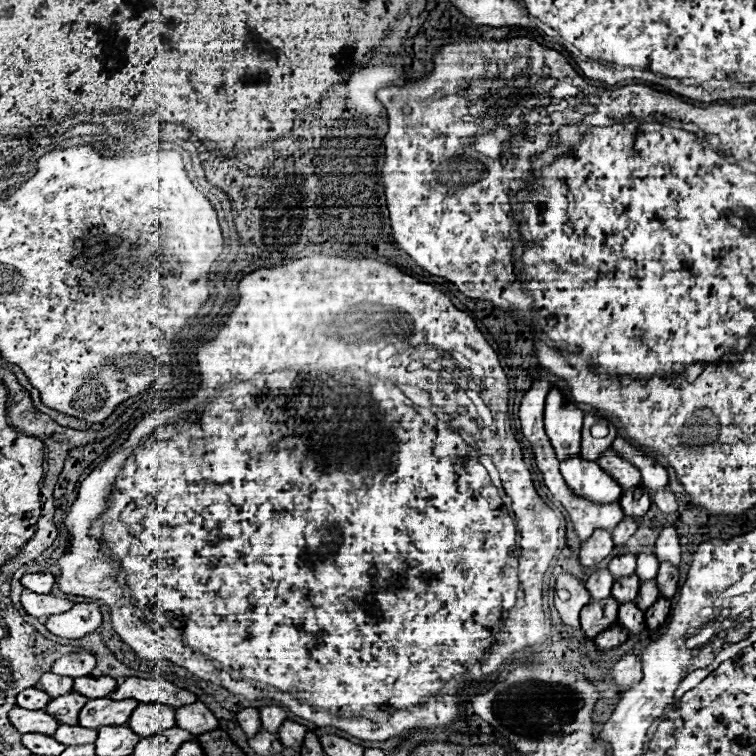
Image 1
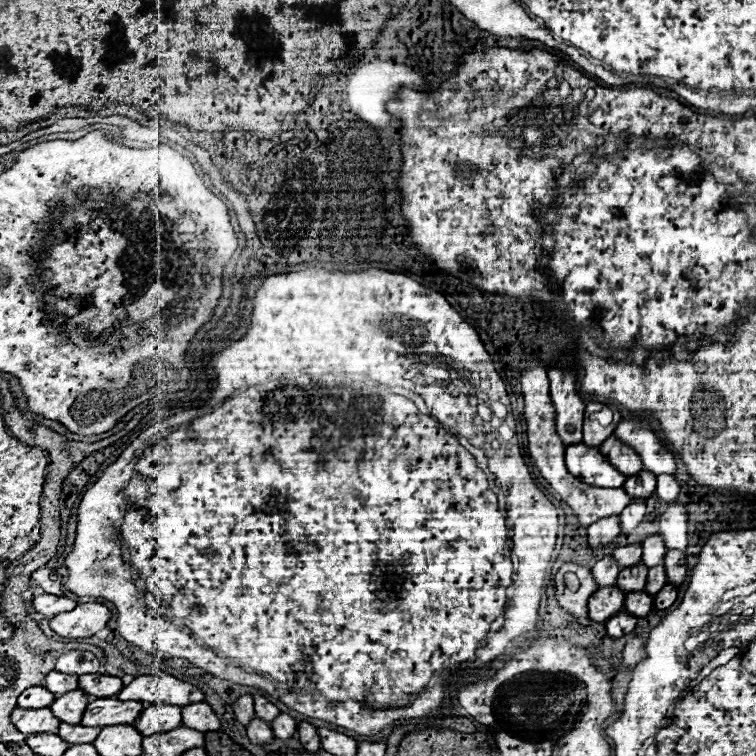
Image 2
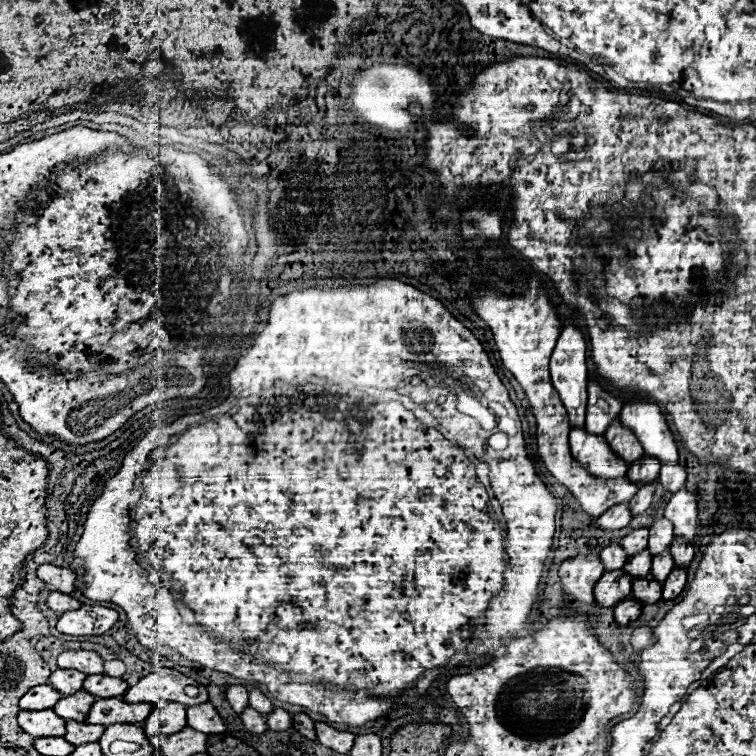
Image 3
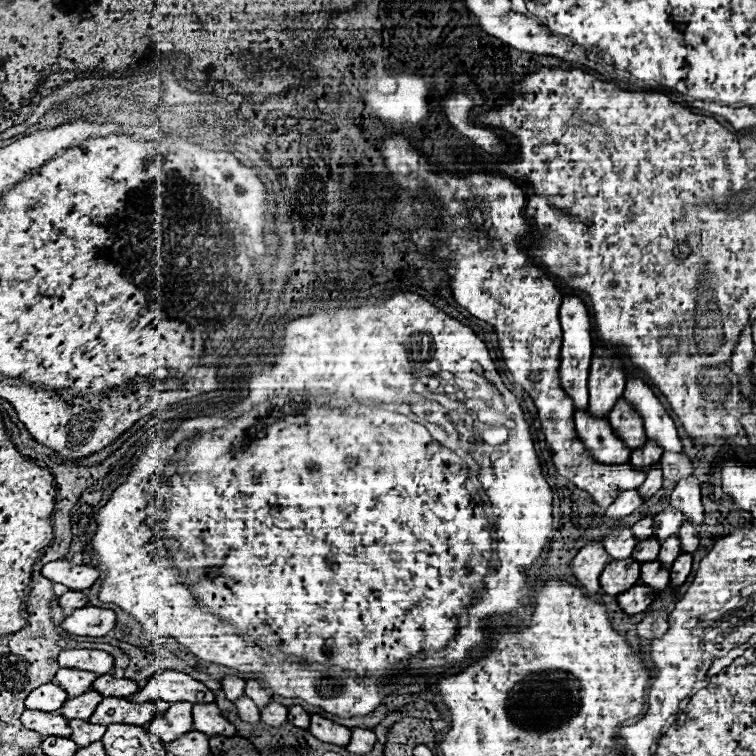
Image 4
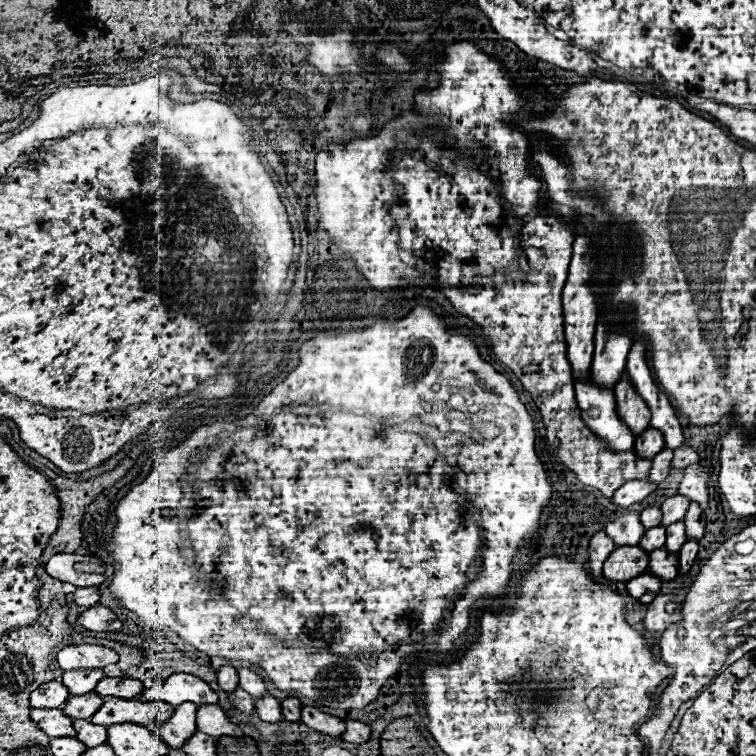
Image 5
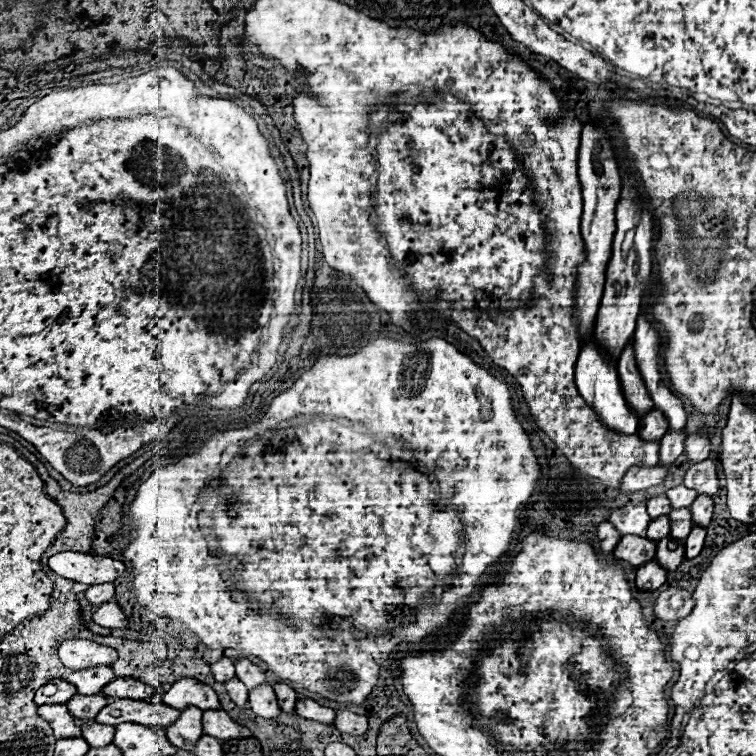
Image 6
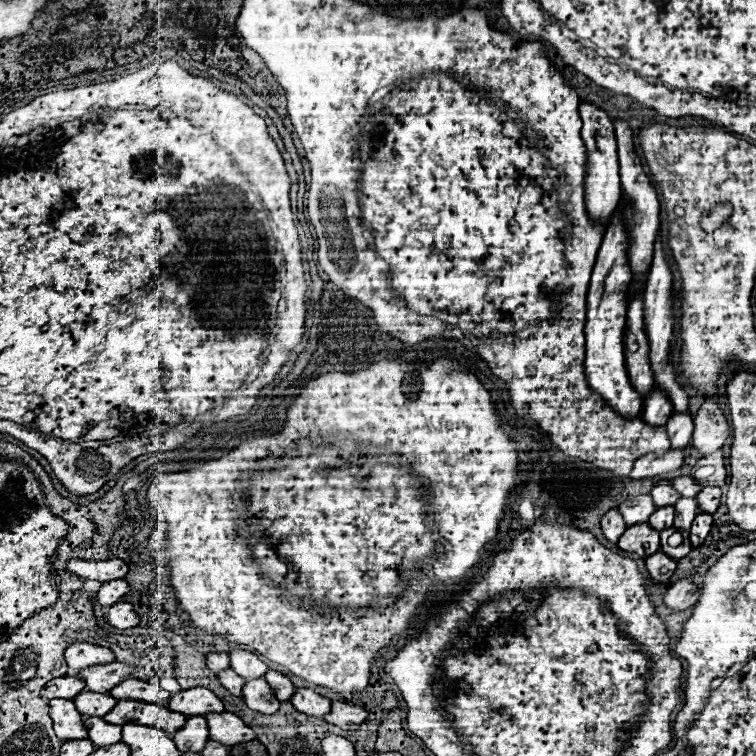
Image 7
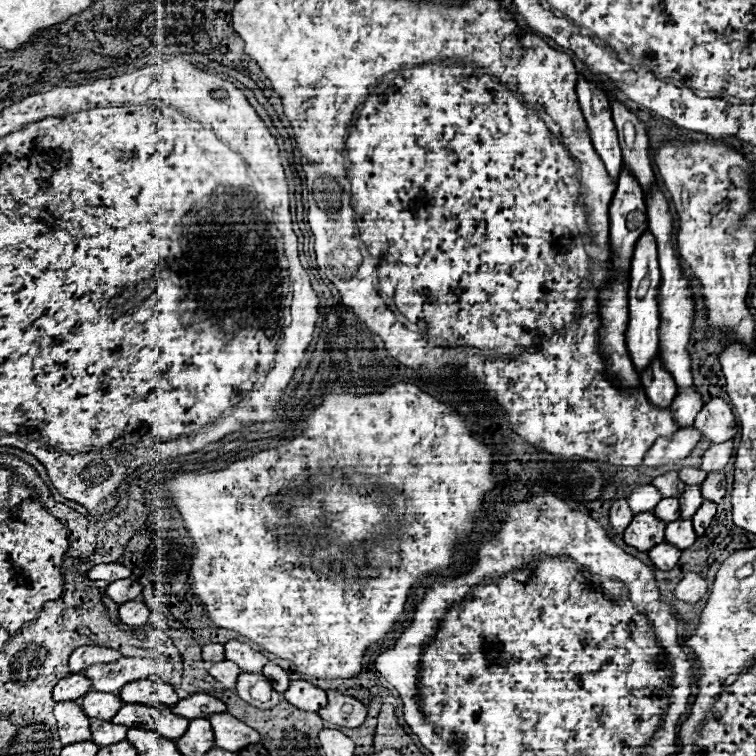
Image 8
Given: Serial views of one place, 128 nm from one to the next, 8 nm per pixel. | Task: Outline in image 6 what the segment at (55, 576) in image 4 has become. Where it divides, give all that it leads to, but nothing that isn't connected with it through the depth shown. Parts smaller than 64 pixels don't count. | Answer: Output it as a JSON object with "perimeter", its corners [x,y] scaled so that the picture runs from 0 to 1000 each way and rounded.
{"perimeter":[[[77,730],[63,738],[63,749],[82,765],[106,770],[106,772],[138,772],[151,770],[164,759],[167,749],[143,735],[122,735],[108,730]]]}

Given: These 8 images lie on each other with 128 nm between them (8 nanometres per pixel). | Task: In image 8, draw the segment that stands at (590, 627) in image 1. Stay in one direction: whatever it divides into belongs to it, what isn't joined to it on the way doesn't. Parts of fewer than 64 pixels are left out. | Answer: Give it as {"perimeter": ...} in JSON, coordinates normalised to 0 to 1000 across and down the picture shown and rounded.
{"perimeter":[[[849,677],[847,683],[839,683],[833,696],[825,701],[825,717],[841,728],[857,730],[878,717],[878,701],[881,690],[870,688],[862,677]]]}

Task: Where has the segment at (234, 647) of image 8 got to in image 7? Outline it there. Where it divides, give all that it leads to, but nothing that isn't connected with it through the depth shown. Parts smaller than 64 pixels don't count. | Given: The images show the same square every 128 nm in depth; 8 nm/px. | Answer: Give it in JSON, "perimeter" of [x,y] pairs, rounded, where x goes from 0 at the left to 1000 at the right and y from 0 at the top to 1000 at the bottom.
{"perimeter":[[[310,857],[304,862],[304,881],[323,899],[347,897],[354,889],[354,881],[347,873],[341,873],[339,865],[333,865],[328,860],[317,860],[317,857]]]}

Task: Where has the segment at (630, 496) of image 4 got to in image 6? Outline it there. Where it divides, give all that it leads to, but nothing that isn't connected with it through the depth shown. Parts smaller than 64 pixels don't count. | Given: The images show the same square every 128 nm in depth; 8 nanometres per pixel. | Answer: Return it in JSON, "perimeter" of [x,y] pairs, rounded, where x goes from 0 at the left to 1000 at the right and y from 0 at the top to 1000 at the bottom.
{"perimeter":[[[844,616],[833,619],[823,632],[820,651],[823,653],[839,653],[839,651],[854,648],[860,643],[876,640],[881,627],[884,627],[884,619],[876,619],[876,616],[868,616],[868,619],[844,619]]]}

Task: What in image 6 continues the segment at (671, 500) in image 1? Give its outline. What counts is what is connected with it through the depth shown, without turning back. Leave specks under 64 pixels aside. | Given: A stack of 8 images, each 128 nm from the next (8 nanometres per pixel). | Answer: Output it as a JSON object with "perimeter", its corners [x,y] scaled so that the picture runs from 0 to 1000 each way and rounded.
{"perimeter":[[[915,574],[905,582],[905,603],[913,614],[934,608],[939,601],[939,577],[937,574]]]}

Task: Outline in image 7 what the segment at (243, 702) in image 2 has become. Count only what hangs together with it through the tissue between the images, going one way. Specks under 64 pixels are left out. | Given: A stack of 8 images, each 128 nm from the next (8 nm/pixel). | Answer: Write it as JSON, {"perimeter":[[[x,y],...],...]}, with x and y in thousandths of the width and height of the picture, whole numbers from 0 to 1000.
{"perimeter":[[[291,862],[291,865],[275,865],[272,868],[272,881],[280,886],[280,889],[294,889],[294,886],[302,886],[304,884],[304,870],[299,862]]]}

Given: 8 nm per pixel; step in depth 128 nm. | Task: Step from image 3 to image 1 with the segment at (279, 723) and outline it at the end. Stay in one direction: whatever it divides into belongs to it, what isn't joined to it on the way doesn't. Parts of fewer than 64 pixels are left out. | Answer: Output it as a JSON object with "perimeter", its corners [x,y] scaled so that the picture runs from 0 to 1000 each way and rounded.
{"perimeter":[[[376,952],[370,968],[368,968],[368,976],[376,987],[381,989],[397,989],[402,984],[402,974],[405,974],[405,960],[399,958],[392,958],[386,952]]]}

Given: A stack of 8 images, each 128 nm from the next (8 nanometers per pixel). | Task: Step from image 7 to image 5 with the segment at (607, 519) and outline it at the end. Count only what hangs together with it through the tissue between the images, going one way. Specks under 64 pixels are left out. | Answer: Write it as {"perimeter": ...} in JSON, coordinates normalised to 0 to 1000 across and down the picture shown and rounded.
{"perimeter":[[[799,701],[786,706],[786,712],[780,714],[780,722],[778,722],[778,754],[780,754],[786,767],[794,767],[796,746],[804,738],[804,733],[812,730],[812,725],[815,722],[810,720],[810,714],[802,709]]]}

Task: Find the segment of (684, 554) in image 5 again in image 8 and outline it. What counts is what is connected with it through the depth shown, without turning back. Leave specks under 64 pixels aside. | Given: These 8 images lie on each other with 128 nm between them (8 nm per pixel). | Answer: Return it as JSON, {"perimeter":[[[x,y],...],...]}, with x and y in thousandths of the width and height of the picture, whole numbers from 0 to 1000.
{"perimeter":[[[931,664],[931,667],[923,672],[921,683],[915,685],[915,696],[918,696],[918,701],[921,701],[923,709],[929,709],[929,706],[934,704],[934,698],[939,696],[944,680],[947,680],[947,667],[944,667],[944,664]]]}

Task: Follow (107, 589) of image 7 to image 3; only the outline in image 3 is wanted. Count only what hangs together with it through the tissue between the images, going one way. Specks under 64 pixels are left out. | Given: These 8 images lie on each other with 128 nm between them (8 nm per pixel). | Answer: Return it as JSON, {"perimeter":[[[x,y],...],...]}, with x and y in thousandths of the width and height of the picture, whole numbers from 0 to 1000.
{"perimeter":[[[66,783],[66,788],[61,791],[61,802],[77,812],[90,810],[90,807],[101,807],[108,802],[108,796],[103,796],[101,791],[95,791],[93,786],[82,786],[82,783]]]}

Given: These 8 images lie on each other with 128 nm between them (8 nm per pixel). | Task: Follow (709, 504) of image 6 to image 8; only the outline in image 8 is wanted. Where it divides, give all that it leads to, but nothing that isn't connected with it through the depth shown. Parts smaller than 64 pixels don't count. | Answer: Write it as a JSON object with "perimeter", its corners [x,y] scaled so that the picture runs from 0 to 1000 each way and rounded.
{"perimeter":[[[939,624],[937,632],[931,635],[931,640],[926,643],[931,661],[942,661],[944,667],[950,667],[958,653],[960,653],[960,632],[952,624]]]}

